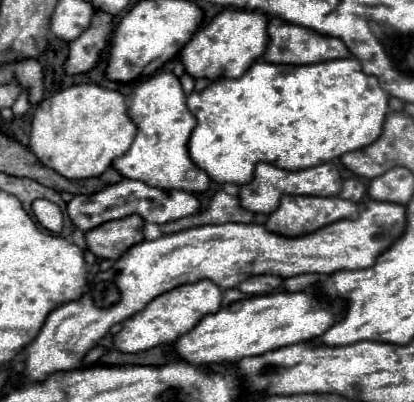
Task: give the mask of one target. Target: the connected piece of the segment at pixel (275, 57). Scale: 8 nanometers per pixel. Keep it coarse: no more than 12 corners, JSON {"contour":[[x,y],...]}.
{"contour":[[270,19],[264,59],[306,65],[350,57],[342,39]]}

